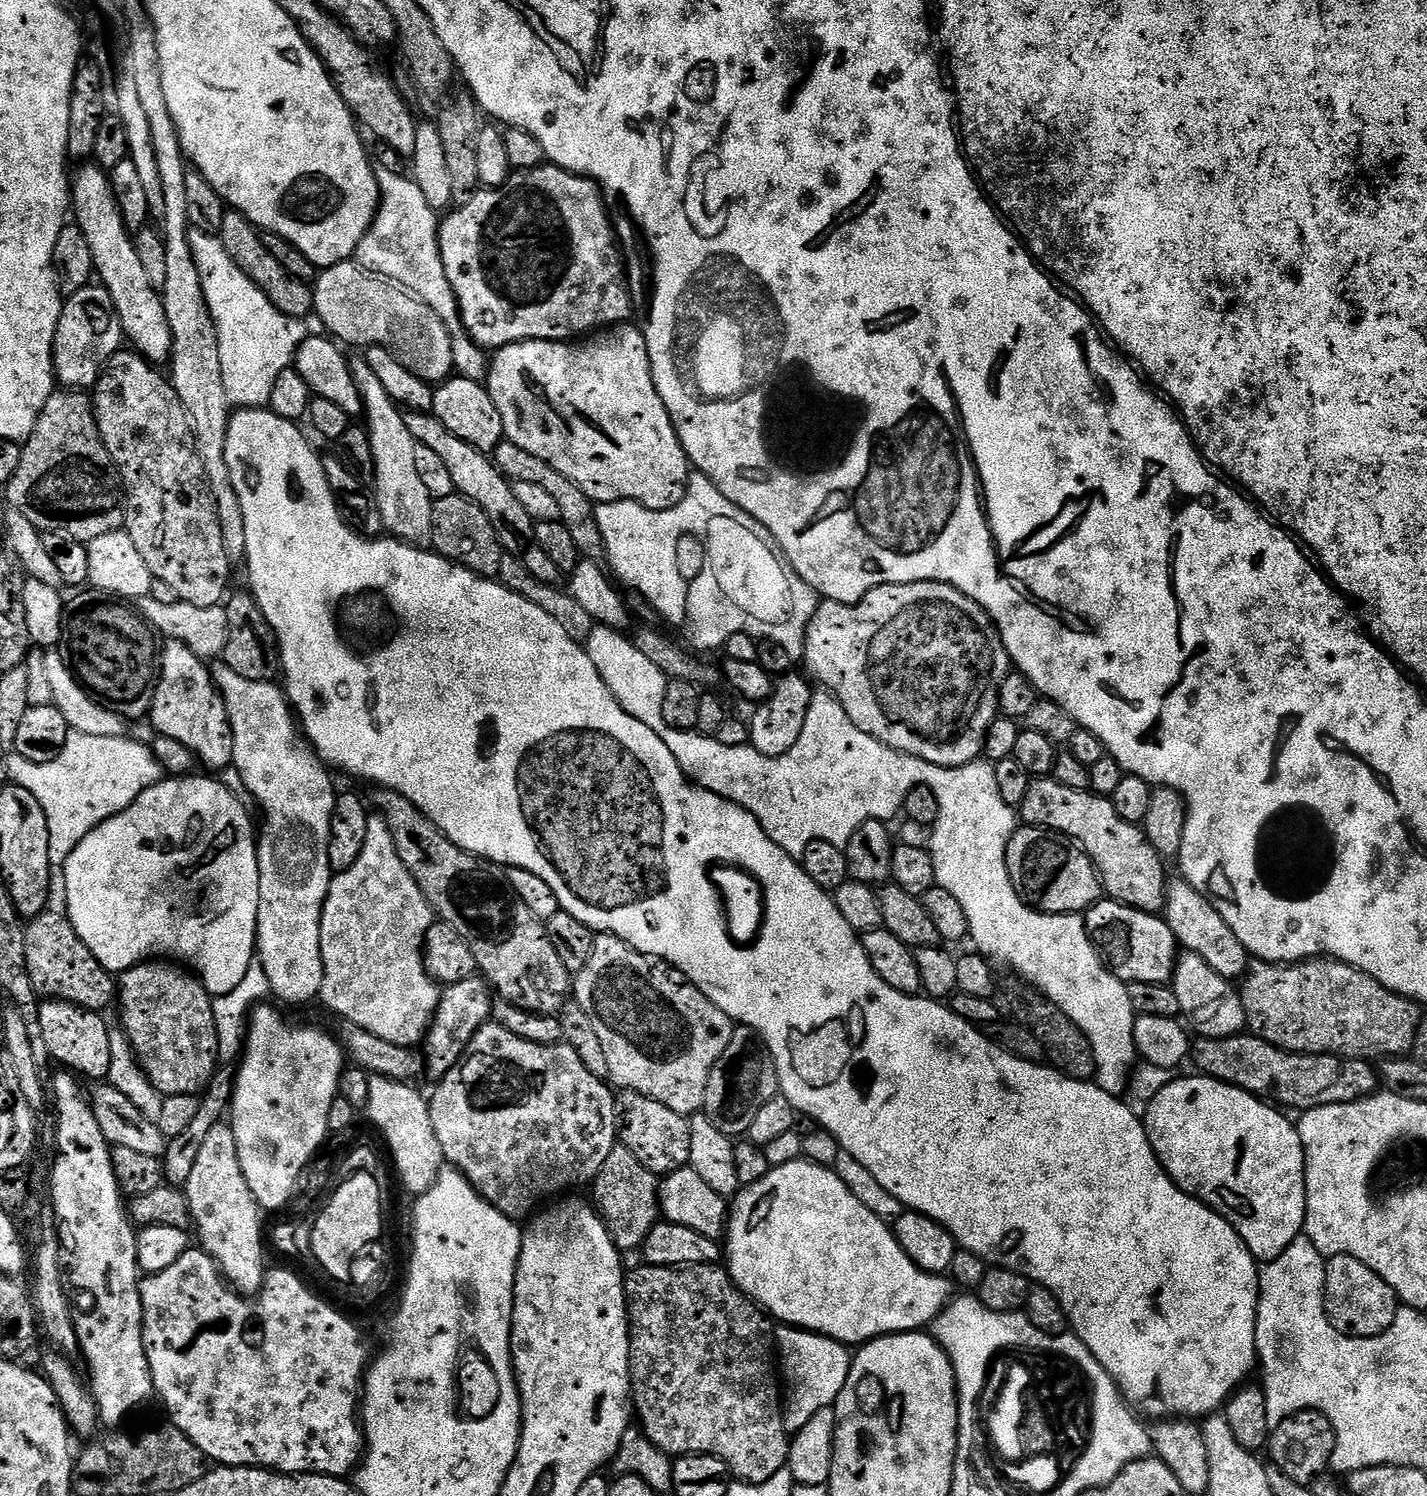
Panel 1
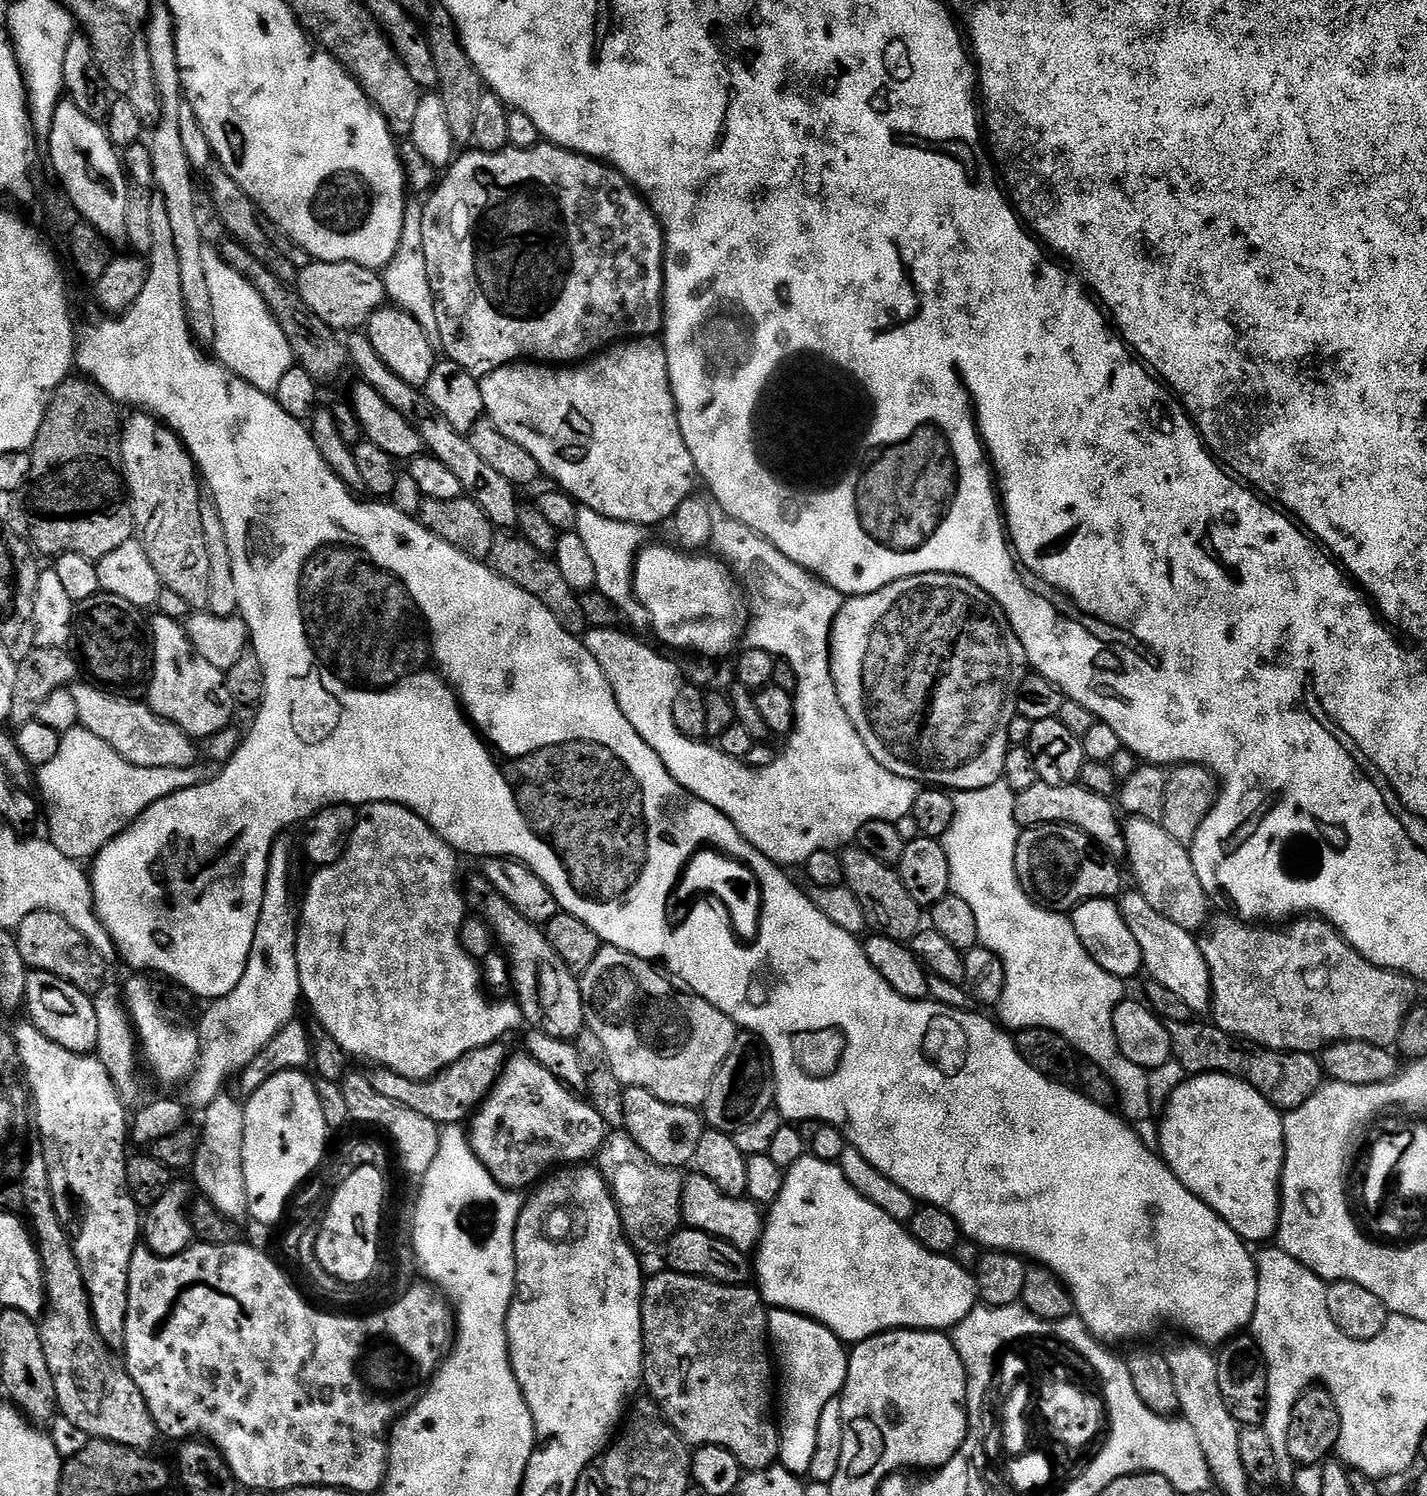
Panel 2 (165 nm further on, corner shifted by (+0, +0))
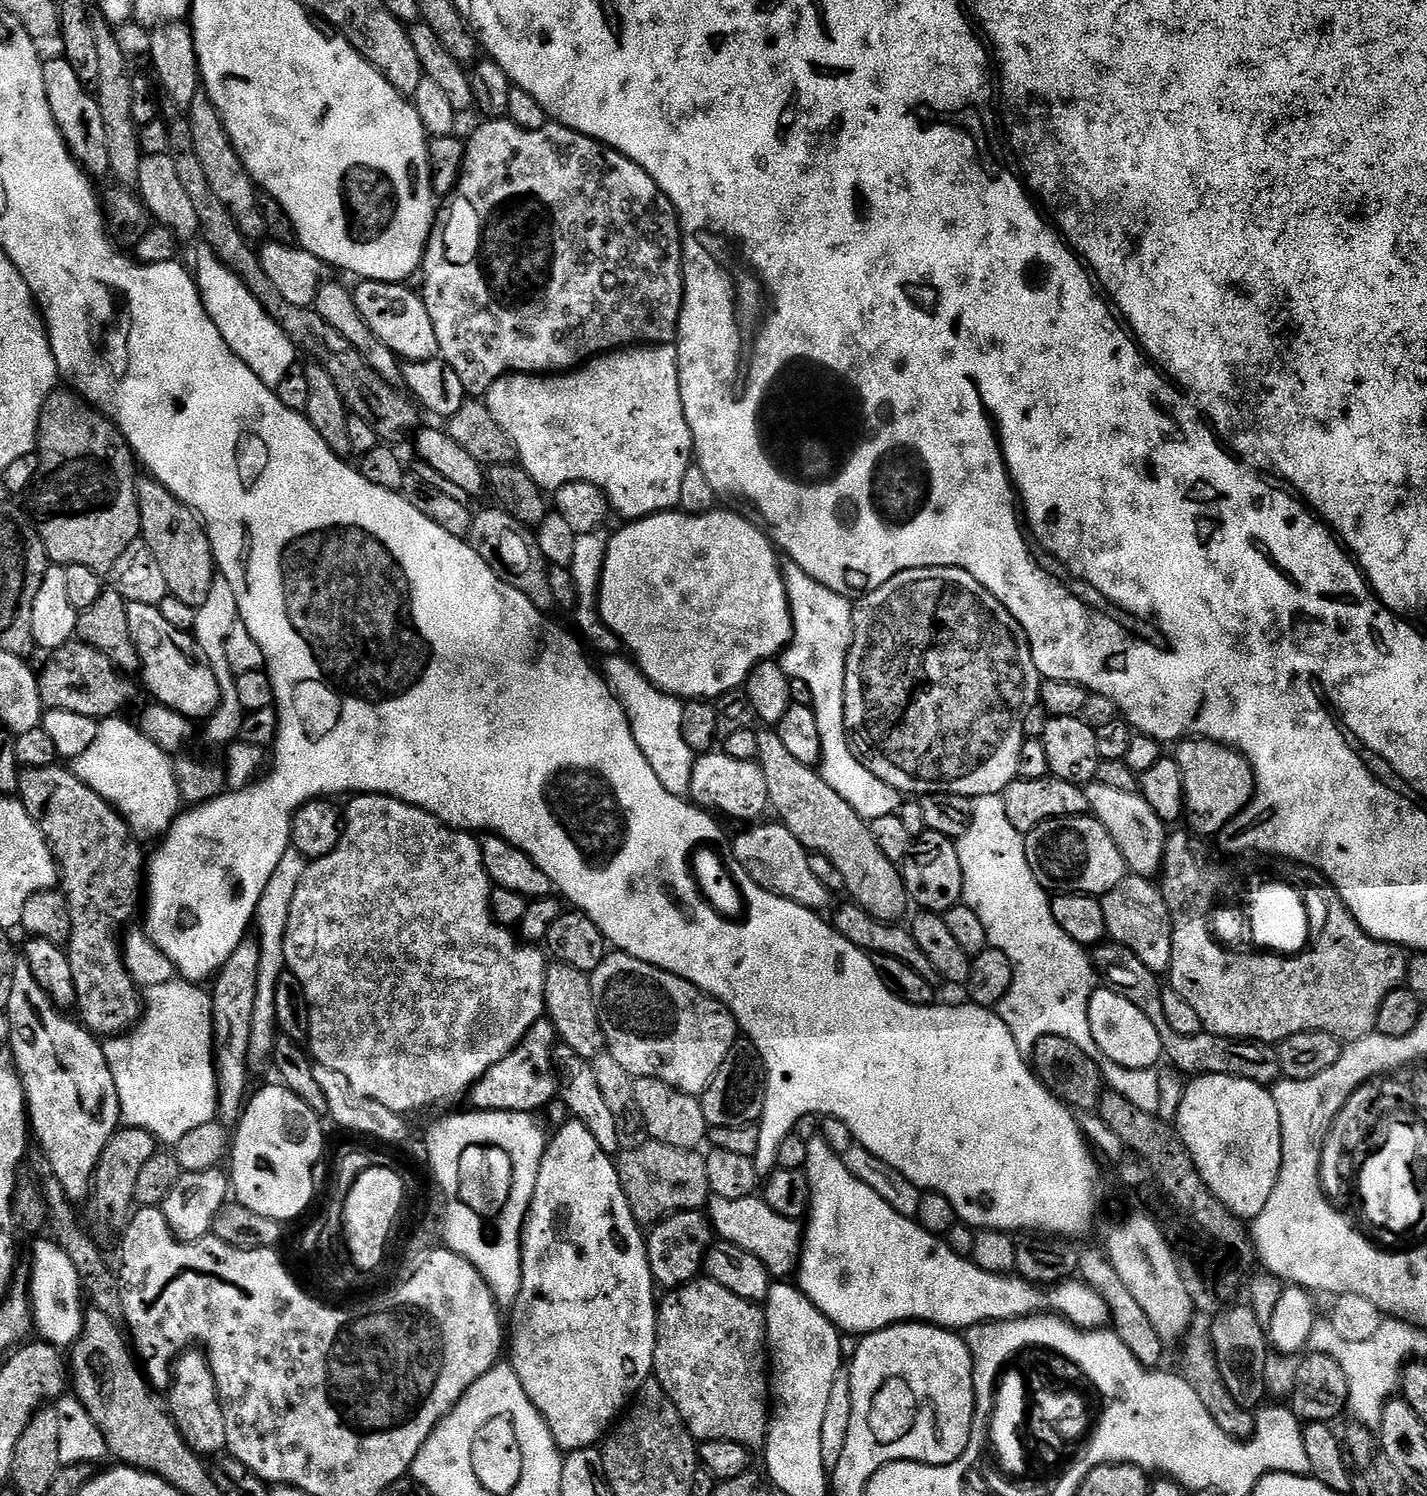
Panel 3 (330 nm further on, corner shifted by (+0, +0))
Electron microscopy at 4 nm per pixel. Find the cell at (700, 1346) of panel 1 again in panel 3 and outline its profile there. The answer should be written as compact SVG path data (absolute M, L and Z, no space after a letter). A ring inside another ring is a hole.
M707 1278L691 1280L681 1288L671 1289L668 1296L659 1301L656 1310L656 1349L652 1359L652 1371L654 1378L662 1386L667 1403L674 1409L675 1415L681 1424L687 1428L693 1440L703 1442L705 1440L725 1440L726 1442L738 1442L743 1448L760 1450L764 1447L764 1441L768 1439L768 1422L770 1419L770 1361L766 1355L766 1341L768 1330L764 1326L764 1309L761 1305L751 1304L746 1298L738 1298L726 1286L718 1286L718 1282Z

